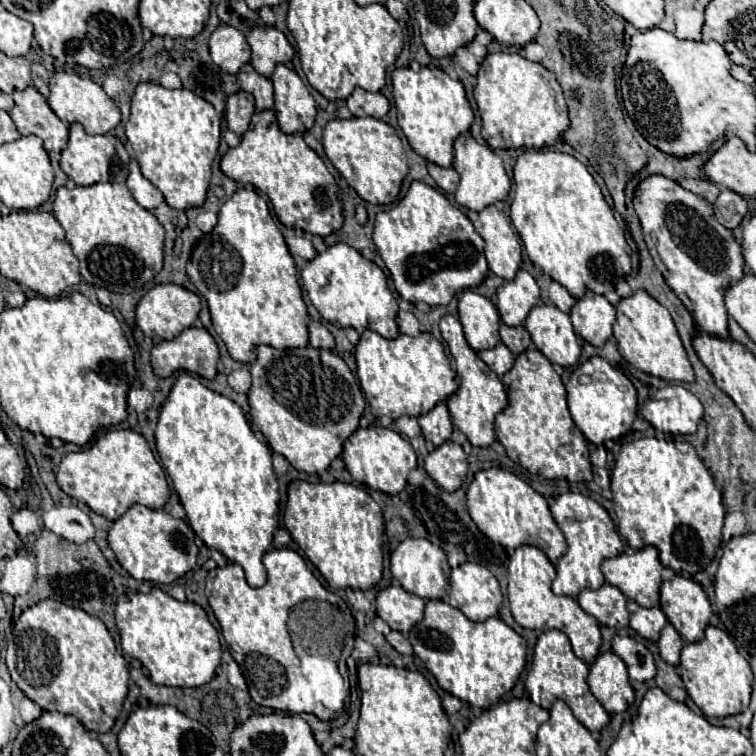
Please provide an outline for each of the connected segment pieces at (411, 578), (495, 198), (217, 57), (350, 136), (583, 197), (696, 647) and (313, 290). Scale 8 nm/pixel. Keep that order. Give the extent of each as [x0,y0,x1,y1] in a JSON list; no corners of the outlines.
[[390,538,448,600],[452,134,512,212],[210,24,250,74],[322,118,408,204],[510,150,632,300],[678,626,754,718],[302,244,398,340]]

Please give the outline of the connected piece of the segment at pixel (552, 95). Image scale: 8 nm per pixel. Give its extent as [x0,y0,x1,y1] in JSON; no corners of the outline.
[474,54,570,150]

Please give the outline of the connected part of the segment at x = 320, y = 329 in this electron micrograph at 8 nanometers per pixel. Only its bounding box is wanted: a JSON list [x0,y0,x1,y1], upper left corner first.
[308,322,334,350]

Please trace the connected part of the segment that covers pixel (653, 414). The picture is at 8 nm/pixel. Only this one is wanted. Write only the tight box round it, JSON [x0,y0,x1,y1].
[642,384,702,436]

